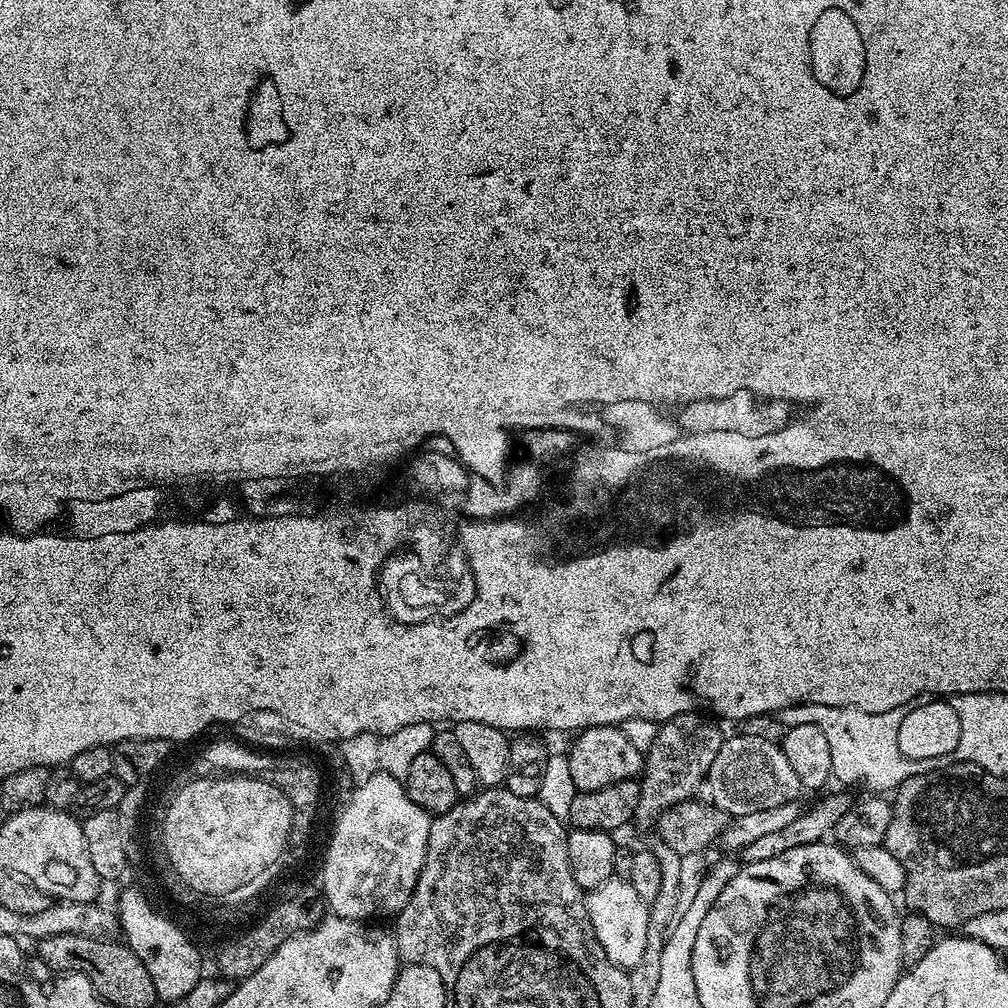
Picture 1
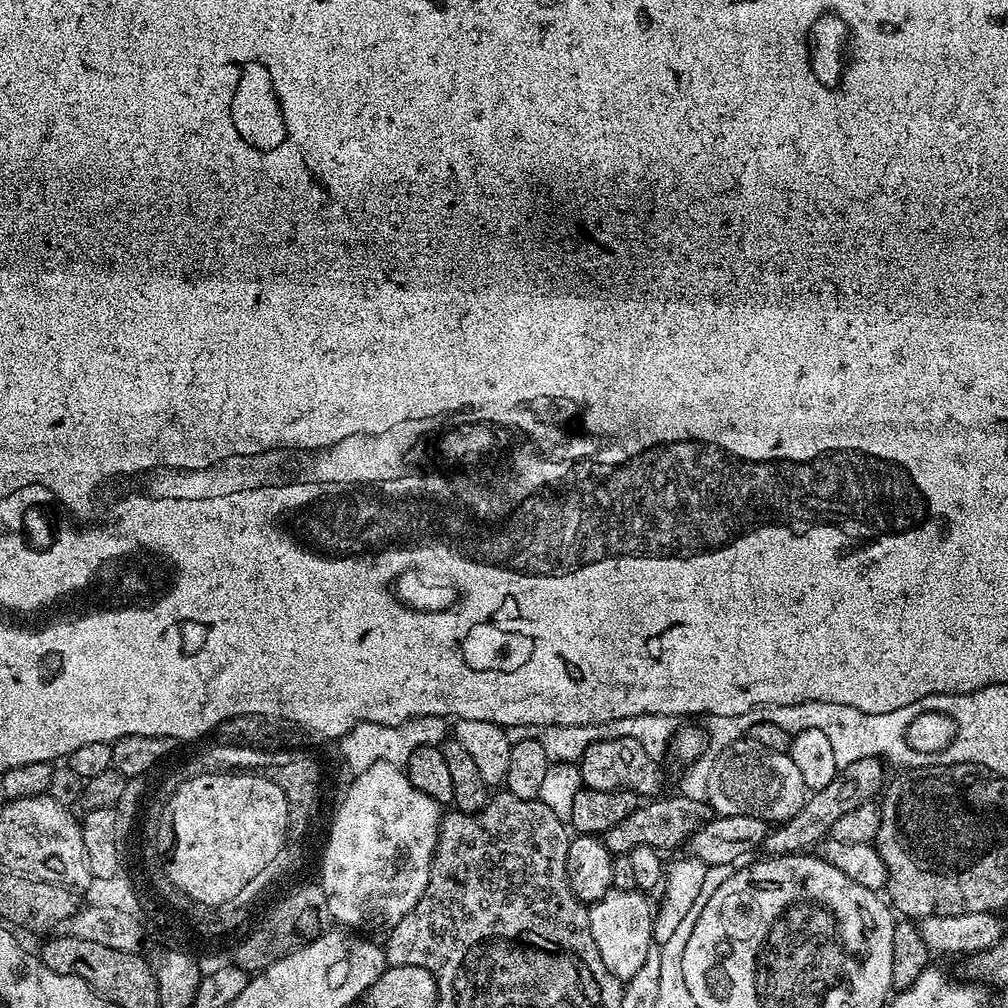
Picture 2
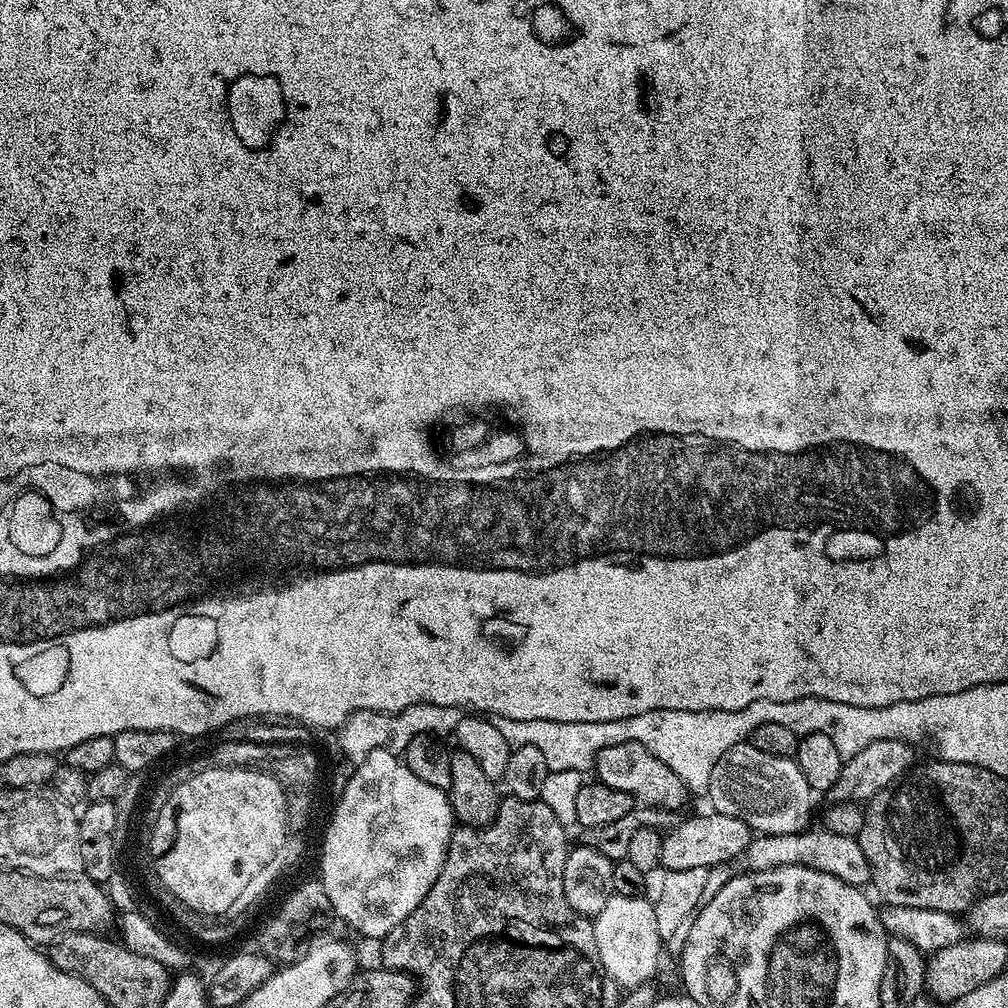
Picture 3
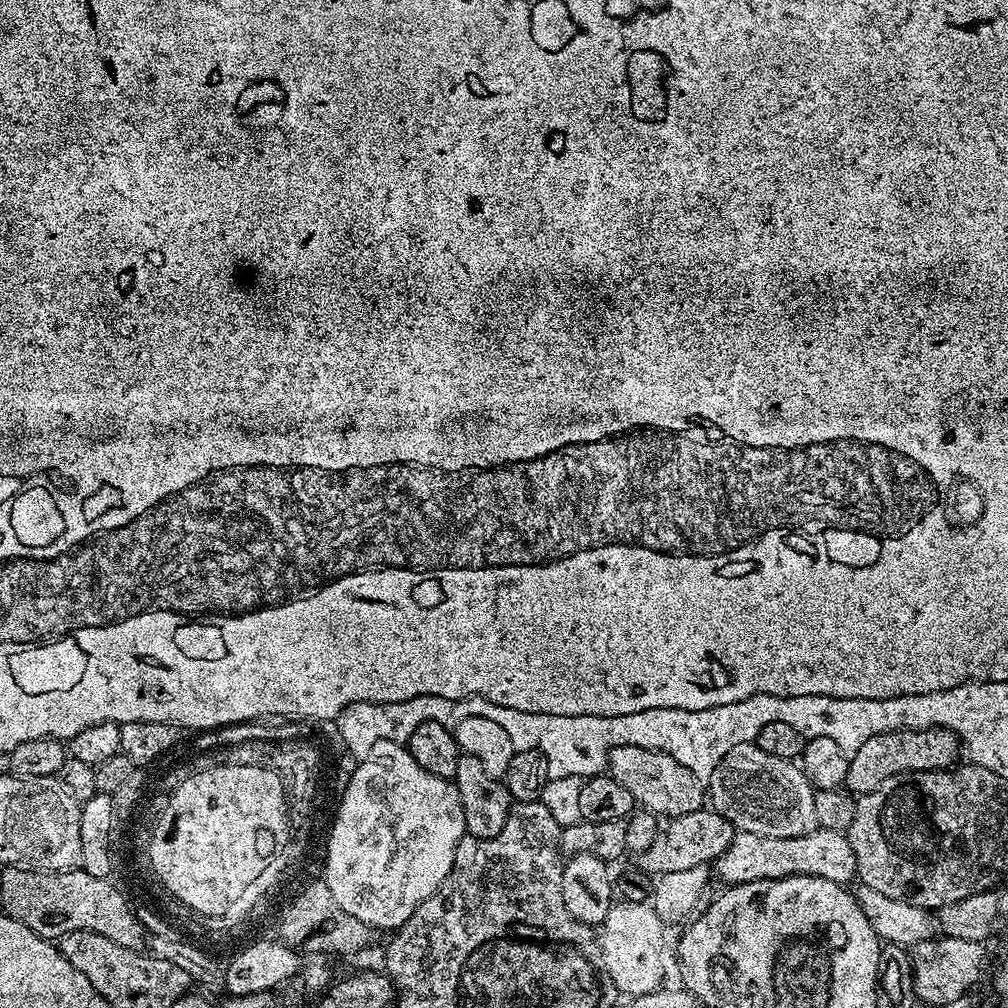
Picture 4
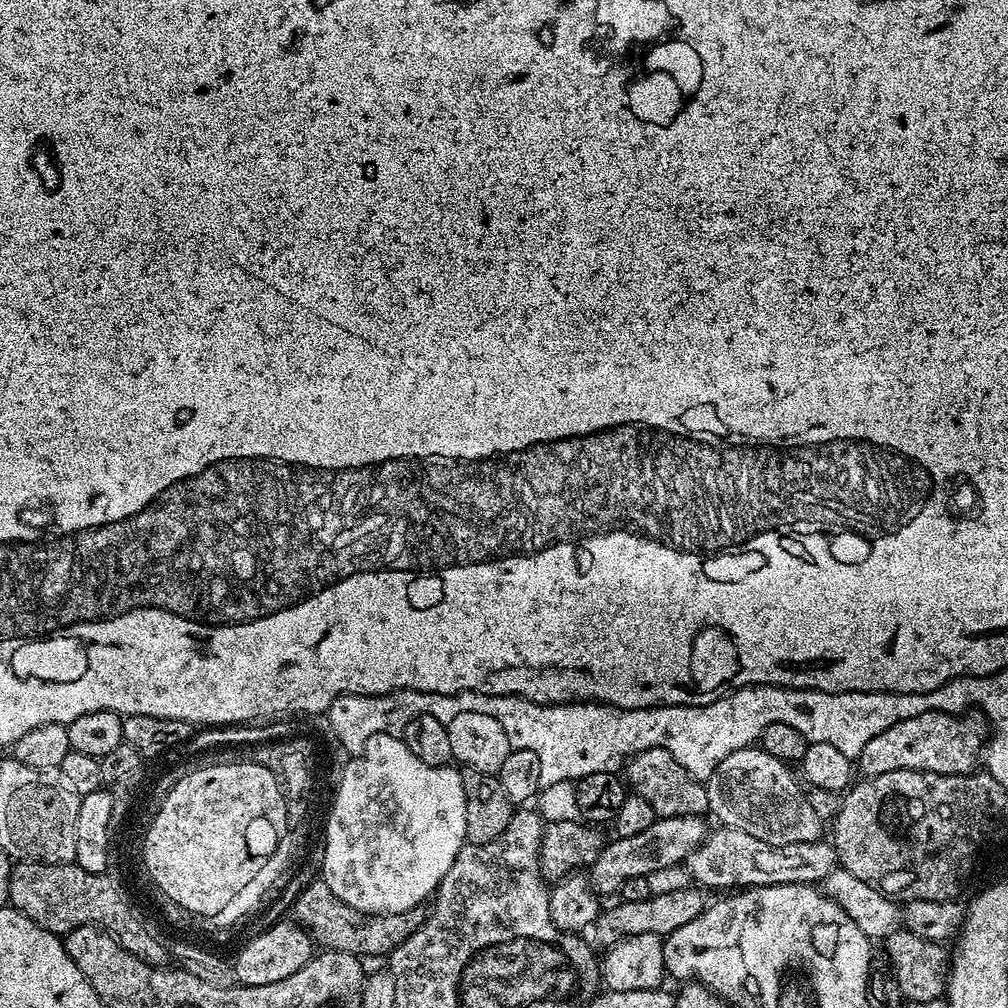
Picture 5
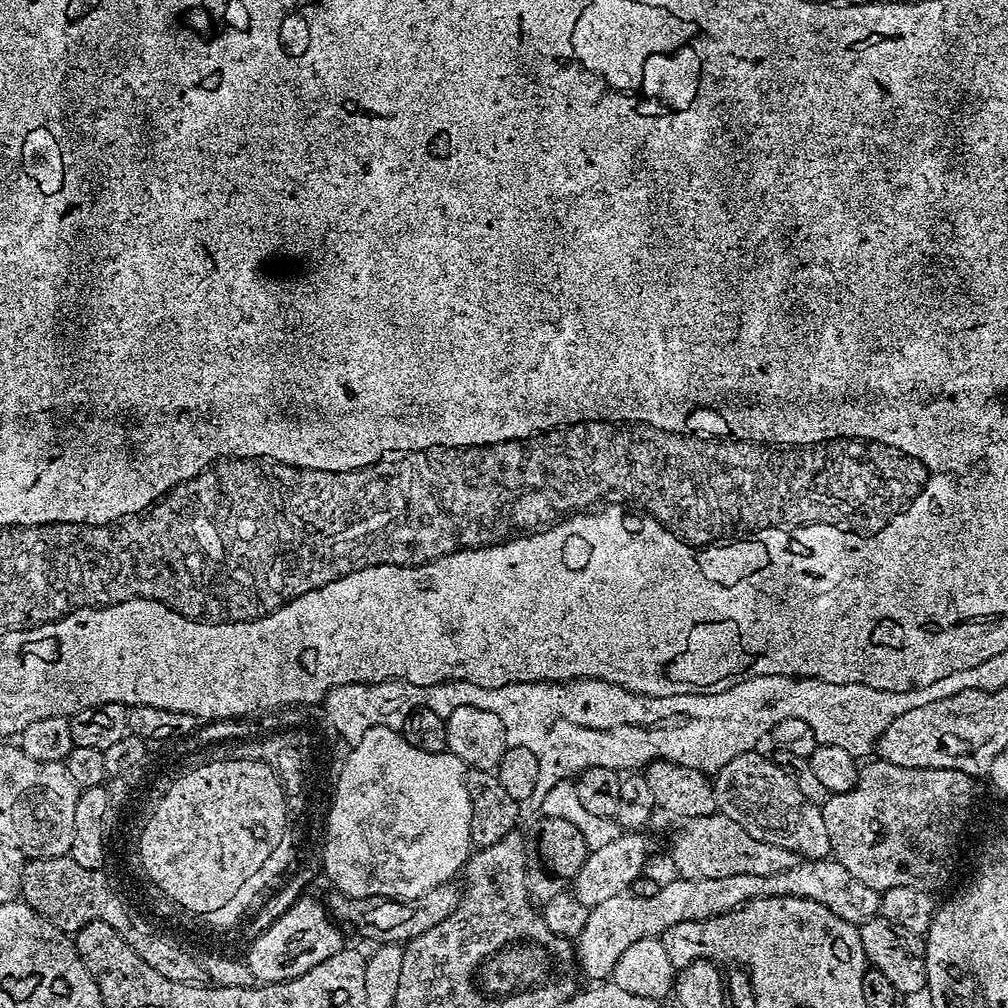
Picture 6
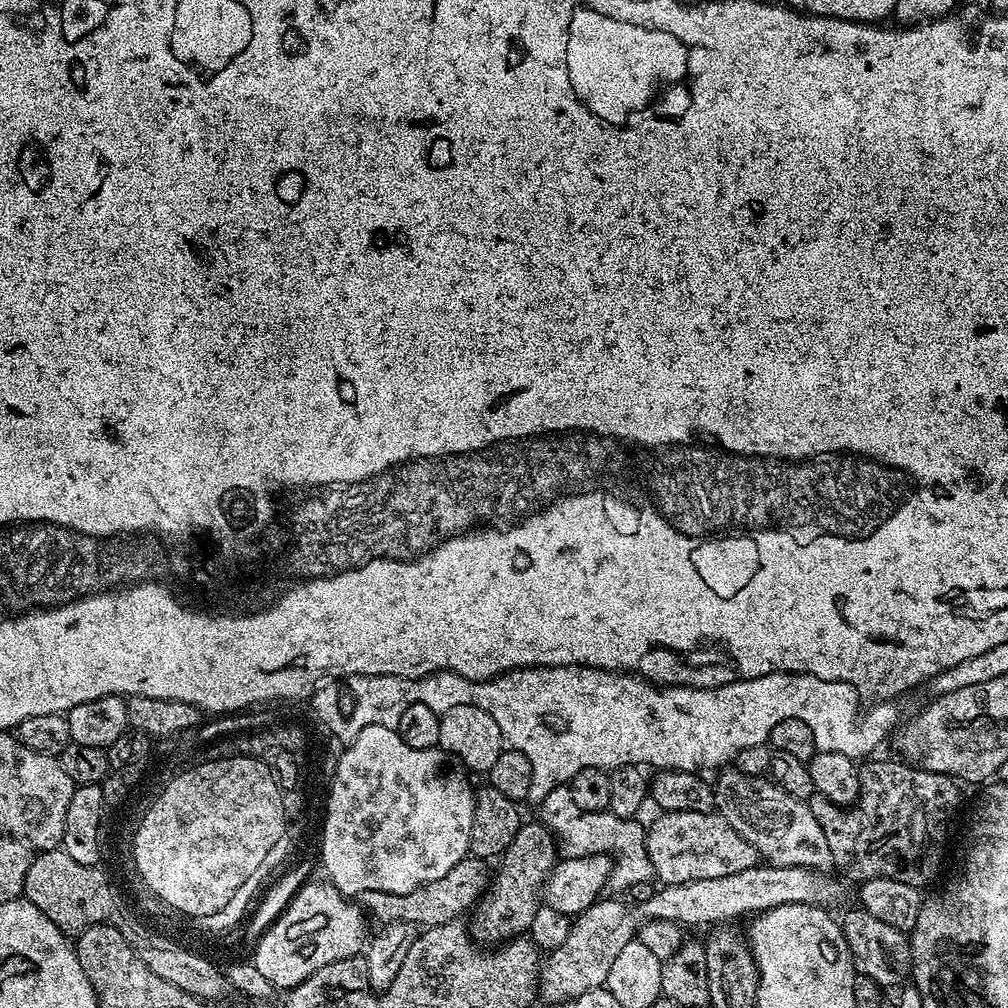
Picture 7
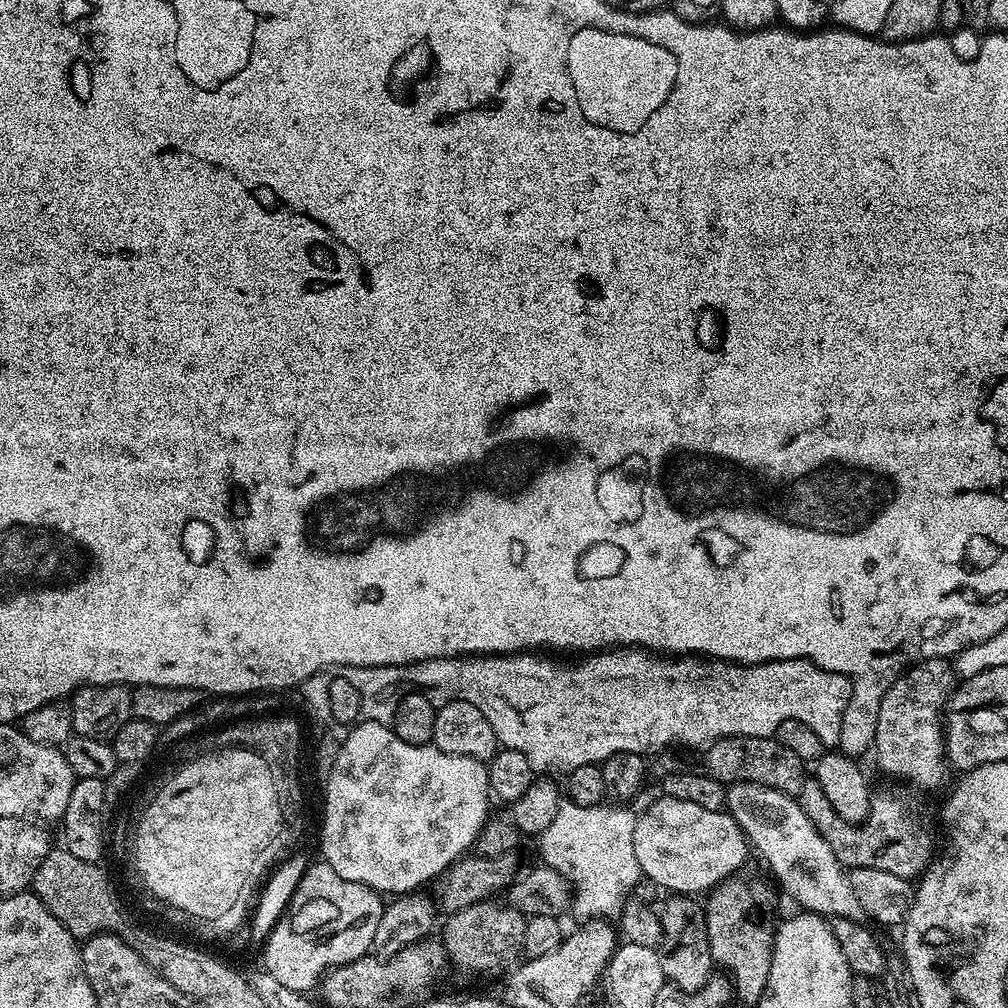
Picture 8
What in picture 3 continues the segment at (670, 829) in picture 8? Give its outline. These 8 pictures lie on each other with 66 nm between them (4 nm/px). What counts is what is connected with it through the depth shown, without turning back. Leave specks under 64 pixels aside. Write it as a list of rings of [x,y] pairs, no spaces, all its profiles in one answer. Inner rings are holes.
[[[812,826],[802,832],[781,836],[757,835],[742,855],[743,867],[749,872],[774,870],[778,866],[806,866],[810,870],[822,870],[842,878],[842,882],[864,886],[872,879],[870,862],[862,854],[862,846],[855,836],[827,832],[822,826]]]

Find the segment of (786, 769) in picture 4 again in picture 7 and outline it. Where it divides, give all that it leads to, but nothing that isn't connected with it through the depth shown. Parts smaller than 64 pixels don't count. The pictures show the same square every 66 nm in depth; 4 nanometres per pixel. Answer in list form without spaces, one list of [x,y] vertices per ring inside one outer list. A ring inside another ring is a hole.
[[[733,770],[733,772],[721,771],[720,777],[714,780],[714,791],[716,794],[715,811],[723,816],[746,842],[750,842],[757,853],[767,863],[778,866],[802,866],[803,868],[815,868],[817,870],[828,870],[833,867],[830,846],[826,843],[826,834],[822,834],[822,826],[818,826],[818,818],[808,809],[807,803],[792,797],[786,790],[780,787],[767,775],[752,776],[749,772]]]

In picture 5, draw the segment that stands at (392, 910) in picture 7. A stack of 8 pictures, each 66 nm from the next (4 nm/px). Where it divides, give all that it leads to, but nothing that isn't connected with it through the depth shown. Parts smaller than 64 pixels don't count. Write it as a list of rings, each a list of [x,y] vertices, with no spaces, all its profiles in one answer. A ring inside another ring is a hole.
[[[316,878],[306,885],[300,892],[294,904],[290,908],[295,923],[299,924],[305,932],[309,933],[321,949],[333,952],[349,952],[352,956],[367,958],[367,956],[387,957],[418,926],[425,918],[426,912],[423,907],[412,908],[402,914],[386,914],[385,916],[368,916],[364,912],[354,910],[354,906],[346,906],[326,886],[323,879]]]

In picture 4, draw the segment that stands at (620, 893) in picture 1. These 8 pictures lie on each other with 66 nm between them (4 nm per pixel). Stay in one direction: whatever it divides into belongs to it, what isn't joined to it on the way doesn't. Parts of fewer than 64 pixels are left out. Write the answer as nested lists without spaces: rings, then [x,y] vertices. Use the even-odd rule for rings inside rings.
[[[613,903],[609,908],[603,924],[598,928],[598,943],[600,946],[600,963],[605,977],[612,979],[612,984],[620,992],[625,992],[625,997],[631,998],[650,994],[661,987],[660,979],[664,976],[664,925],[665,921],[656,912],[651,903],[626,904]]]

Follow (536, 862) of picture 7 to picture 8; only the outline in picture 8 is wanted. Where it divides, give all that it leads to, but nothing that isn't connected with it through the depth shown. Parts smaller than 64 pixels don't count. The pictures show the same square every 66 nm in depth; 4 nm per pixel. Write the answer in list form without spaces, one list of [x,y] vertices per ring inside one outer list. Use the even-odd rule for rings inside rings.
[[[483,900],[480,904],[471,904],[470,906],[466,906],[462,910],[458,910],[457,912],[451,913],[447,917],[448,921],[444,924],[444,936],[442,935],[442,943],[444,945],[444,949],[448,951],[449,961],[453,965],[456,964],[461,968],[464,972],[473,972],[476,976],[496,976],[499,972],[502,974],[507,973],[509,969],[513,967],[521,959],[522,953],[524,951],[524,922],[526,917],[522,915],[520,911],[516,908],[511,908],[507,902],[500,902],[500,904],[496,904],[497,902],[493,902],[492,900]]]

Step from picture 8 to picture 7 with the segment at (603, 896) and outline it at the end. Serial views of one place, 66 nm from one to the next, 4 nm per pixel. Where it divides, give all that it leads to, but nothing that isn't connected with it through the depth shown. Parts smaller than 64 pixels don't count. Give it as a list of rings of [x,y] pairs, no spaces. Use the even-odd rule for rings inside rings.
[[[561,786],[550,790],[546,794],[543,804],[539,805],[539,819],[552,830],[552,835],[556,837],[561,845],[564,844],[578,856],[589,854],[611,854],[613,857],[620,856],[618,863],[612,869],[611,883],[617,884],[624,890],[630,890],[634,882],[648,881],[648,864],[650,858],[644,860],[646,850],[645,825],[639,819],[633,818],[623,820],[614,815],[613,812],[587,812],[574,803],[574,794],[570,794],[567,786]]]

